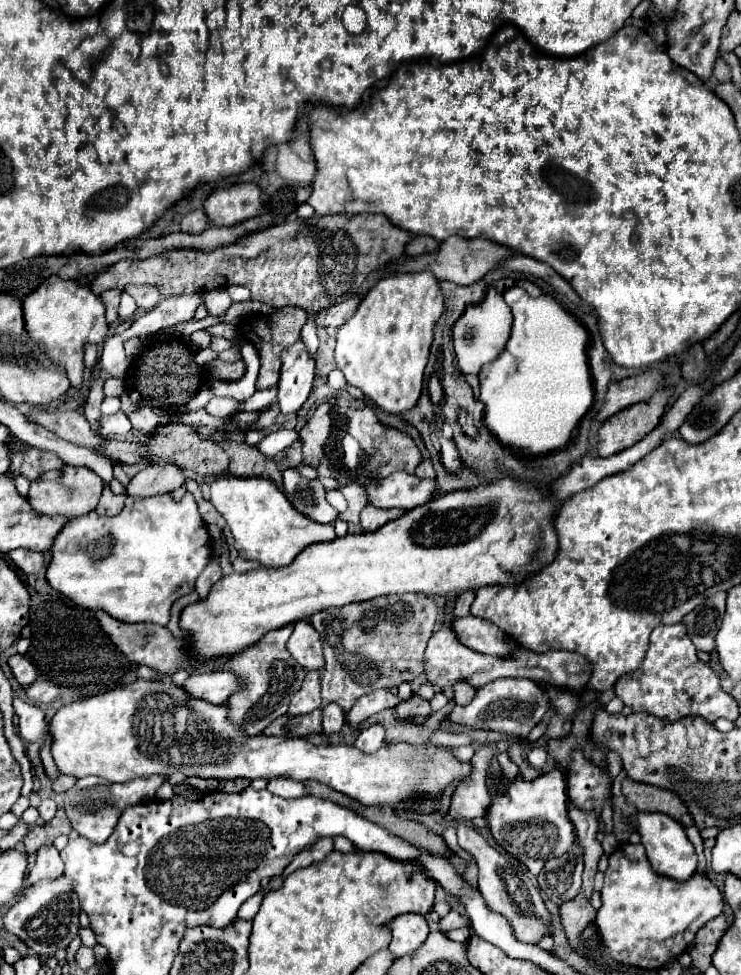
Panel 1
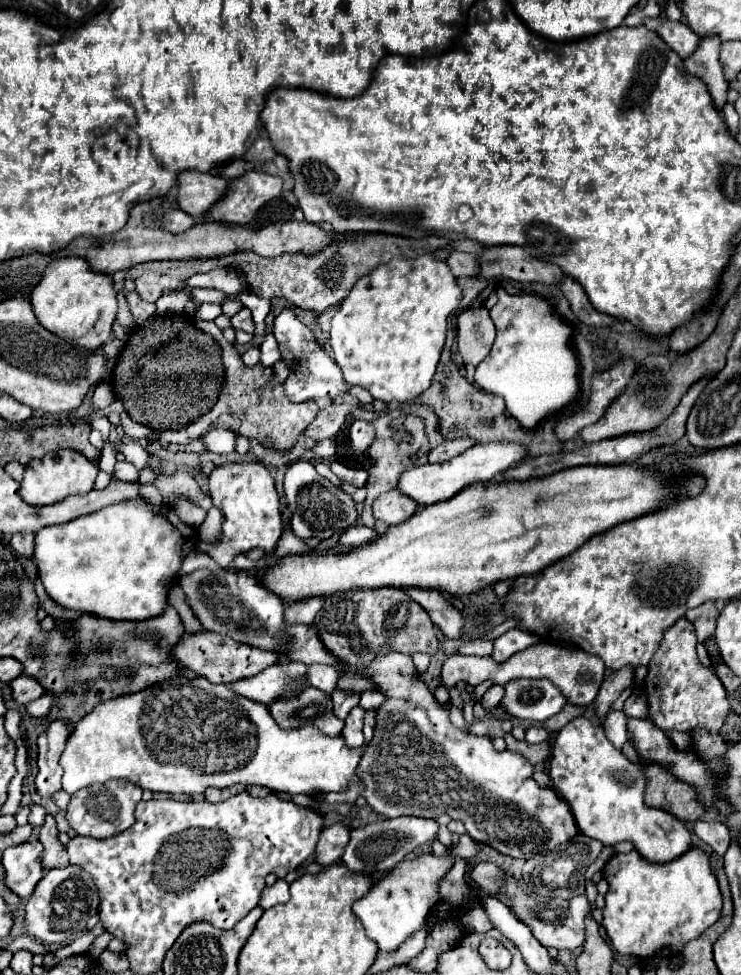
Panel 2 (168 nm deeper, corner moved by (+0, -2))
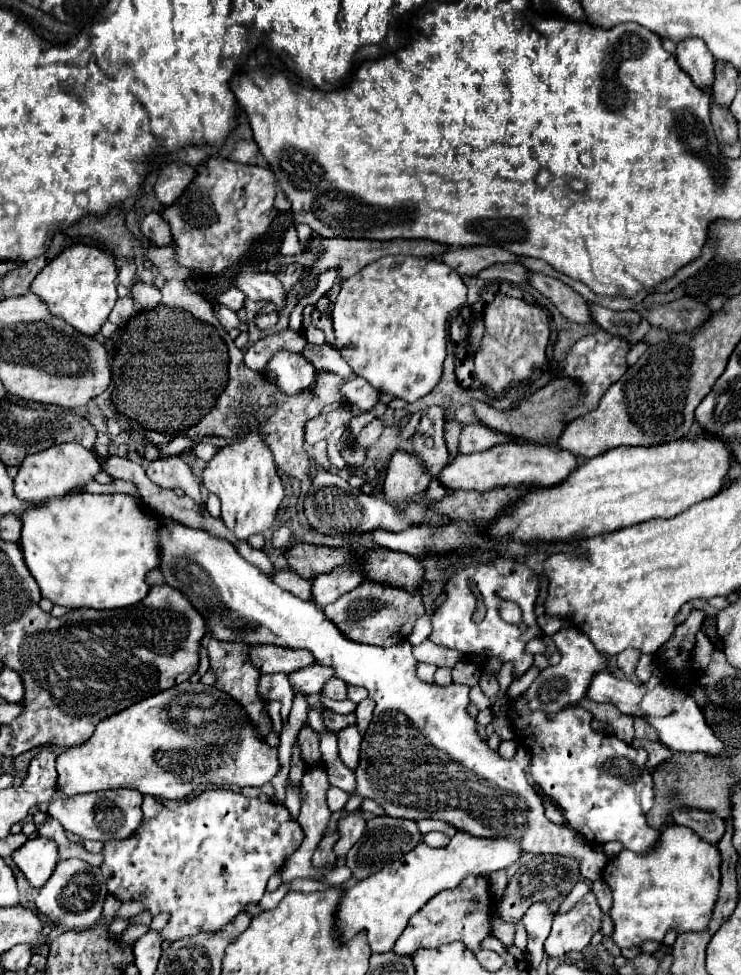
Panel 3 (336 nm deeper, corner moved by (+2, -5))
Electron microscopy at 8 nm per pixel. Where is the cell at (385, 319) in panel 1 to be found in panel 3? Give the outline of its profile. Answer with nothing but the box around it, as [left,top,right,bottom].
[331,256,467,402]

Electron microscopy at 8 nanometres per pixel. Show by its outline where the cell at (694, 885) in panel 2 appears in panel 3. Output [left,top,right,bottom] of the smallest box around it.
[603,826,719,948]

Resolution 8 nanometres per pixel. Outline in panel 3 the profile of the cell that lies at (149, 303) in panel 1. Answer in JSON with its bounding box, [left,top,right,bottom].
[109,296,137,328]

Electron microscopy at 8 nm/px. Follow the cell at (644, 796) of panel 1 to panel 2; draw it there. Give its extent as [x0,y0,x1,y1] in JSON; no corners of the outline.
[645,763,705,821]

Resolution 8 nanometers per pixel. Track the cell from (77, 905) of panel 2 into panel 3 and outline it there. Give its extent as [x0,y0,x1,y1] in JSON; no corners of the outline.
[35,858,107,930]

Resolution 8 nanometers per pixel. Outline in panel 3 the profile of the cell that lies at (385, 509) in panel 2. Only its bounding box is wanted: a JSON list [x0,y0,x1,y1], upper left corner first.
[383,452,431,504]

